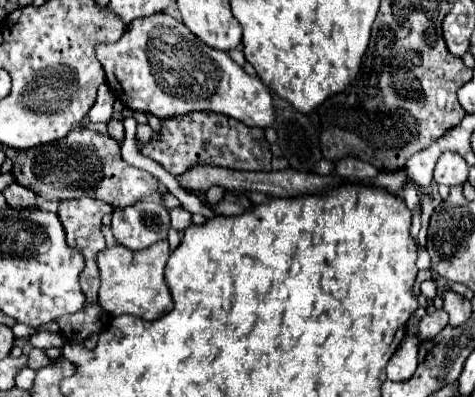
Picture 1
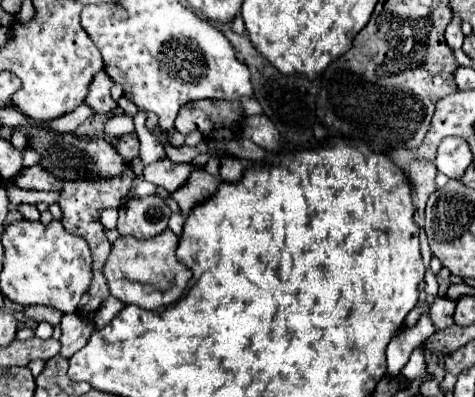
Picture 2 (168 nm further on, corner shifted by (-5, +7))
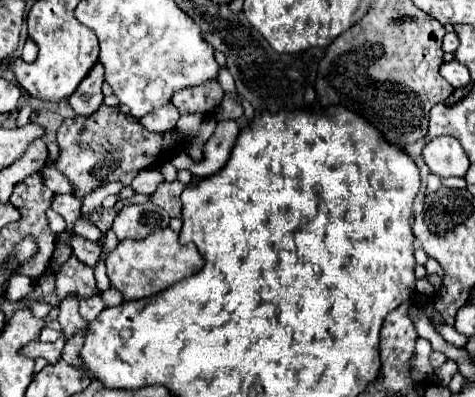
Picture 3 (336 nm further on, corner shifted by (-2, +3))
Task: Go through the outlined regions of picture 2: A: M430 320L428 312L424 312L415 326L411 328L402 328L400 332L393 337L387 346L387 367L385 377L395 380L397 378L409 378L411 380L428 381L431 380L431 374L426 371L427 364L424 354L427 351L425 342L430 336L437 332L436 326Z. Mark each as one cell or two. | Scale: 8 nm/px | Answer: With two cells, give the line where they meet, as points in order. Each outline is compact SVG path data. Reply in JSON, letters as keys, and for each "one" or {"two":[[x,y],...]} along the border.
{"A":{"two":[[424,345],[420,344],[410,354],[407,362],[401,369],[400,377]]}}

